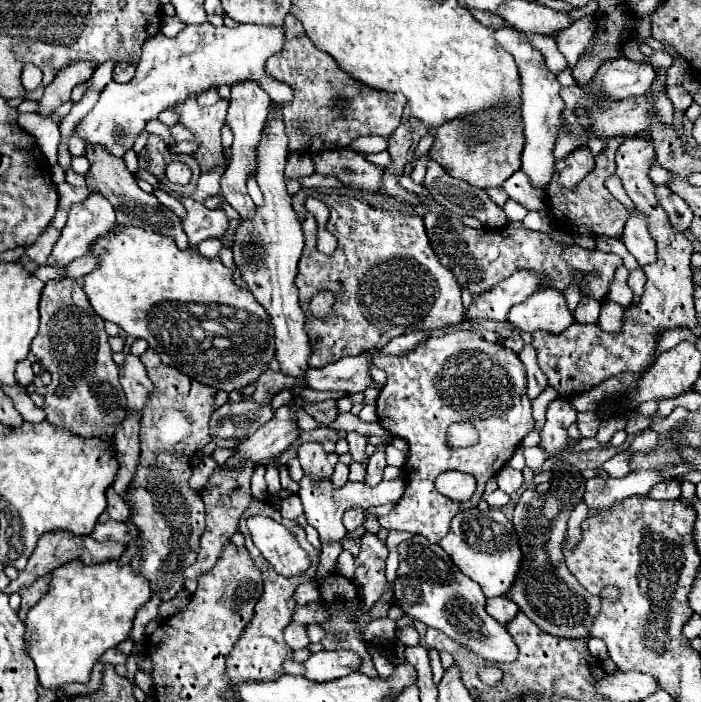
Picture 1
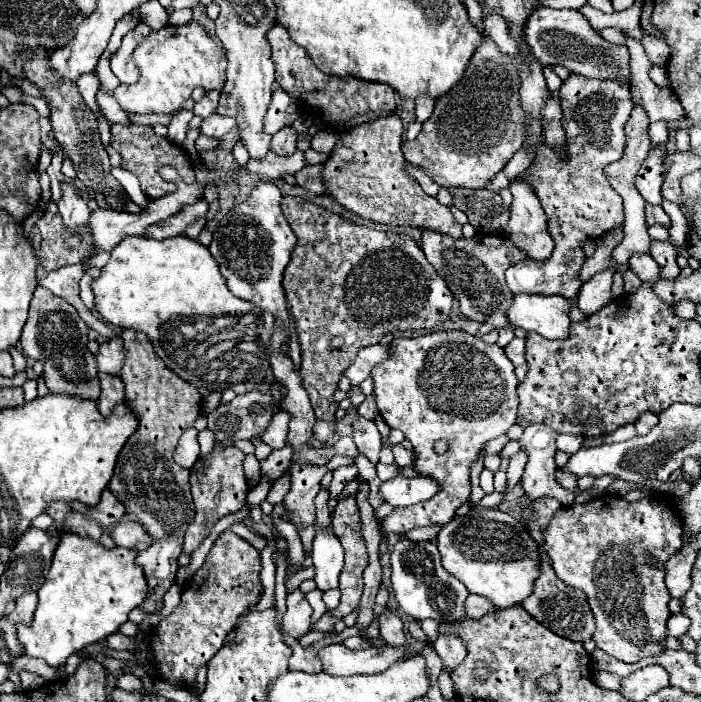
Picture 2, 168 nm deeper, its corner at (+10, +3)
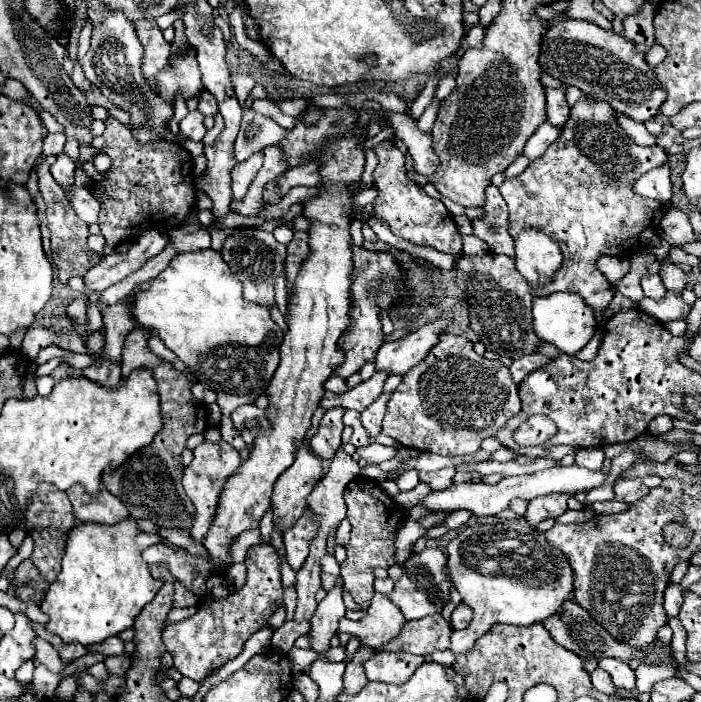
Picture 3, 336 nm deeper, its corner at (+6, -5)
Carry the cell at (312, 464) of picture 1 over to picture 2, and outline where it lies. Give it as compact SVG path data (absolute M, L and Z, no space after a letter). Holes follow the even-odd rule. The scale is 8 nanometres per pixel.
M293 462L289 468L291 474L291 490L285 496L285 508L293 512L293 522L299 526L313 524L315 516L315 494L321 488L321 478L325 476L327 466L313 466L303 462Z

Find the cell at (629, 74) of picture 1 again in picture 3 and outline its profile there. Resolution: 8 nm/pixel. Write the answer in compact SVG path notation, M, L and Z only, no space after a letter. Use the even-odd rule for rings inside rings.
M579 100L573 108L571 108L571 114L569 114L569 120L561 132L561 136L547 148L547 152L539 158L539 160L533 160L519 176L515 178L507 178L503 184L501 184L501 196L505 198L507 202L507 208L509 208L509 232L511 236L516 240L517 236L523 232L523 228L537 228L537 230L543 230L547 236L554 239L560 246L563 254L563 262L557 276L545 284L545 288L531 288L535 296L543 296L543 294L553 294L553 292L575 292L575 294L581 294L585 298L585 302L591 304L591 308L595 310L605 310L609 306L609 302L613 300L615 296L615 290L611 290L611 284L605 280L605 276L595 268L595 260L603 254L613 254L613 256L631 256L631 254L637 254L641 250L645 250L649 246L649 242L659 234L659 222L661 218L667 214L667 210L671 208L671 202L657 202L657 200L651 200L651 198L645 198L645 196L639 196L633 192L633 182L643 176L645 172L653 170L653 168L659 168L659 166L665 166L667 164L667 154L661 146L649 146L649 148L643 148L643 146L637 146L633 144L633 140L629 140L629 136L625 136L625 132L621 132L621 126L615 118L615 112L613 108L609 108L609 104L601 104L597 100Z

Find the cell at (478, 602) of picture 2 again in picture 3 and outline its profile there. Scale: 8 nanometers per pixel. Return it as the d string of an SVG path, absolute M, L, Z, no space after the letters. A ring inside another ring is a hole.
M461 602L461 604L453 610L449 624L451 624L451 628L453 628L453 630L463 630L463 628L467 628L467 624L469 624L471 616L473 616L471 608L469 608L467 604L463 604L463 602Z

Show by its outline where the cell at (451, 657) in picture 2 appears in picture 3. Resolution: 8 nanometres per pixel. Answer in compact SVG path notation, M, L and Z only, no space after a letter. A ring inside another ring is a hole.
M507 520L503 524L475 524L465 530L461 530L447 546L447 566L451 570L453 582L463 598L463 602L473 610L473 620L465 630L455 630L451 634L451 652L465 654L469 648L473 648L475 640L483 636L493 624L515 624L515 626L531 626L531 624L543 624L549 616L555 616L561 612L561 606L565 600L573 598L573 568L567 560L567 556L551 546L545 536L533 528L525 526L519 520Z

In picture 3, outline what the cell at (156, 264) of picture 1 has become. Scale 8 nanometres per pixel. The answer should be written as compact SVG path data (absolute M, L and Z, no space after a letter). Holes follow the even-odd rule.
M207 248L197 252L179 254L171 260L169 268L165 268L155 280L151 280L149 290L135 294L135 320L137 324L151 328L169 350L173 350L191 370L199 384L211 388L219 396L219 408L223 412L223 420L231 420L229 414L265 394L273 372L279 366L279 346L281 346L281 328L273 322L269 308L247 302L243 298L243 284L237 276L229 272L227 262L219 252Z

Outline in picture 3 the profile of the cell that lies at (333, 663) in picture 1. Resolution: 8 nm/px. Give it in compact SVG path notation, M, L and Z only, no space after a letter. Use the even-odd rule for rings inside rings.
M377 652L365 662L365 674L369 680L403 684L425 662L423 656L405 652Z

